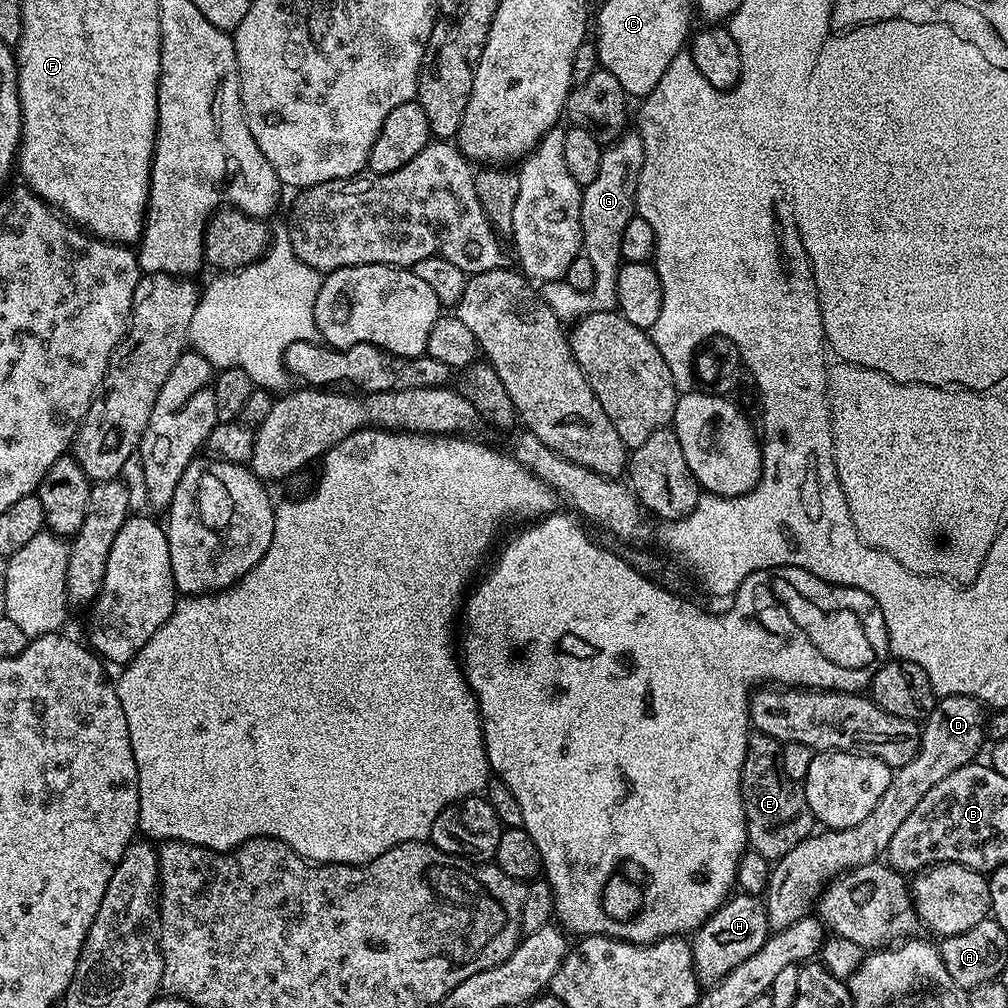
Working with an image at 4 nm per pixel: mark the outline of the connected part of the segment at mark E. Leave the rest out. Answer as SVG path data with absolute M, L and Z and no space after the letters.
M753 731L746 742L746 758L740 771L740 789L744 803L744 817L748 831L748 848L762 854L770 862L780 860L798 842L813 835L817 827L816 816L806 802L803 783L792 780L782 770L780 761L781 741L773 736Z

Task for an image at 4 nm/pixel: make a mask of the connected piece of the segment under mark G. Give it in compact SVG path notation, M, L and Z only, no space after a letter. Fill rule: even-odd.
M628 130L612 144L604 148L602 166L598 166L598 178L582 188L582 238L583 255L594 262L594 286L588 292L574 290L566 282L552 282L542 292L542 299L554 310L561 322L575 322L586 315L598 311L613 311L618 294L618 274L620 273L620 251L622 250L622 230L626 222L636 215L636 191L638 178L644 165L644 143L639 131Z

